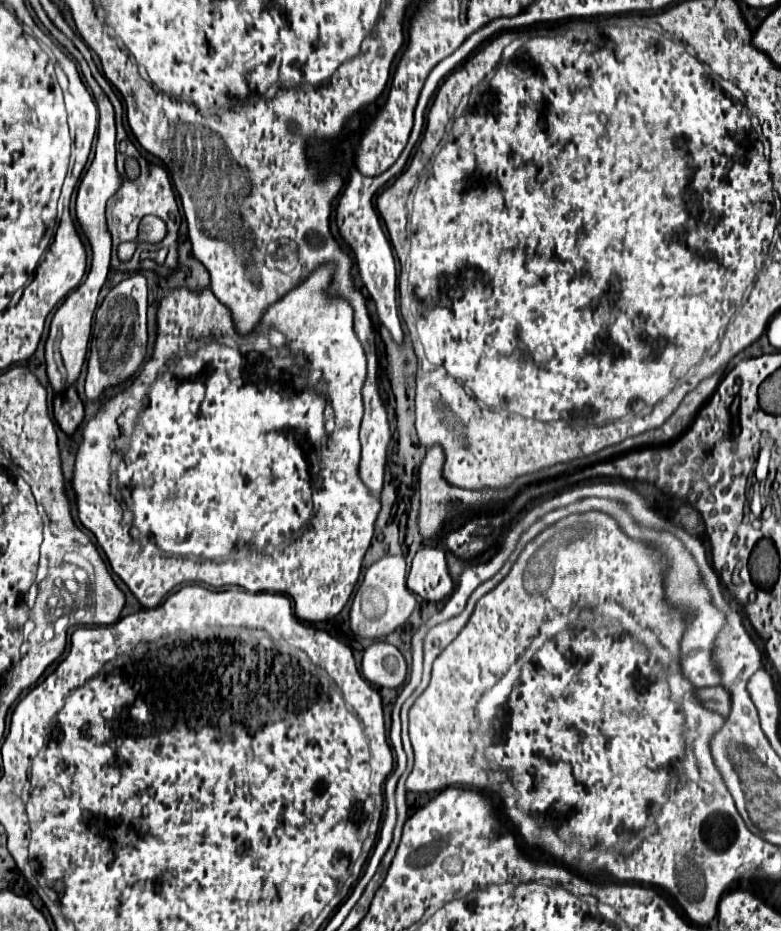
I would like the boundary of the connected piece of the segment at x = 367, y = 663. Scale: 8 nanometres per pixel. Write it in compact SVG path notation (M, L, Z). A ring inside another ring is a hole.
M373 641L361 661L361 673L367 681L381 687L399 687L407 675L407 663L401 651L387 641Z

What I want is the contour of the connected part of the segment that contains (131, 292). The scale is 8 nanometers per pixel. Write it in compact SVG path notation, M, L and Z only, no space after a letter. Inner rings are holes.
M141 271L131 273L117 283L95 311L93 339L87 361L85 395L87 399L99 399L107 387L113 387L131 377L145 359L147 349L147 279Z

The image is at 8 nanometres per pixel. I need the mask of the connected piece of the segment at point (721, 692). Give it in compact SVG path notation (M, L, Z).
M705 687L705 689L699 689L697 697L709 709L715 709L715 711L723 713L723 717L727 717L729 711L731 711L731 693L725 687Z

